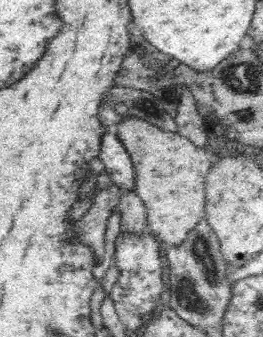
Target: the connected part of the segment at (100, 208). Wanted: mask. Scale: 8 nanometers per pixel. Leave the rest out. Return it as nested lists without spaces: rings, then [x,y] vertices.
[[[113,185],[100,190],[89,210],[76,224],[82,240],[90,244],[97,256],[105,254],[105,232],[107,232],[109,216],[113,214],[113,210],[118,209],[122,196],[121,191]]]

